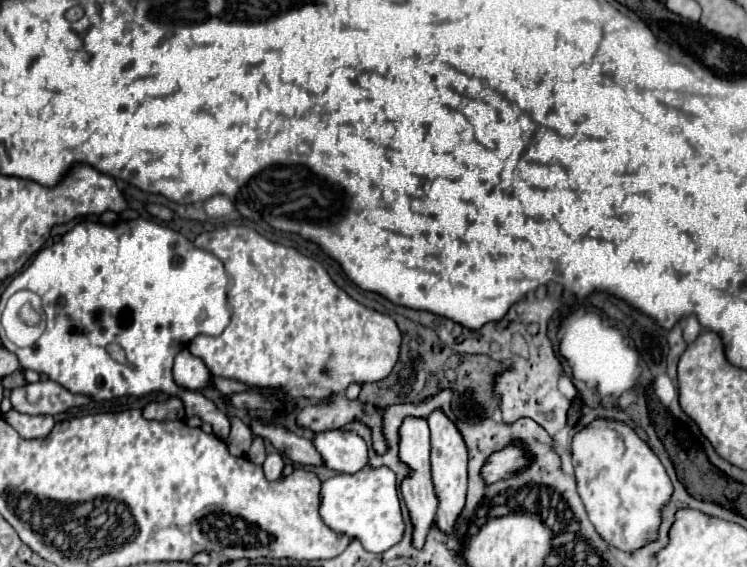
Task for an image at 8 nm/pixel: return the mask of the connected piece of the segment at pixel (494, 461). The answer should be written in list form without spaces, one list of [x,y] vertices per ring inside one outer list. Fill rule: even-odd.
[[[510,442],[508,446],[504,446],[504,450],[492,452],[488,456],[488,462],[480,470],[480,476],[488,484],[512,478],[520,470],[524,470],[524,466],[532,466],[532,460],[534,456],[530,456],[524,442]]]

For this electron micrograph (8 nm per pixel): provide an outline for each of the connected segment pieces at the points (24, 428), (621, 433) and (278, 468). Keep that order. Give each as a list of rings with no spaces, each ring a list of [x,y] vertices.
[[[10,410],[6,412],[4,420],[22,436],[22,438],[44,438],[50,434],[50,430],[54,428],[54,418],[48,414],[38,414],[38,416],[30,416],[30,414],[20,414],[18,410]]]
[[[596,418],[572,438],[572,464],[578,494],[598,534],[620,550],[636,550],[656,538],[660,510],[672,484],[652,448],[624,422]]]
[[[278,452],[270,454],[270,456],[266,458],[266,462],[262,464],[262,468],[264,468],[266,480],[274,482],[276,478],[280,478],[280,472],[282,472],[282,468],[284,468],[284,460],[282,460],[282,454],[278,454]]]

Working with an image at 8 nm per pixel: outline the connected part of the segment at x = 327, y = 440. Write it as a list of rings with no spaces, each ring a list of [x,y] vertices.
[[[346,430],[320,432],[314,438],[314,446],[326,466],[336,472],[356,474],[368,466],[368,446],[358,434]]]

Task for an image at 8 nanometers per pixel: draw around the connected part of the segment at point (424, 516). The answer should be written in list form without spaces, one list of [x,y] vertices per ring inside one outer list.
[[[408,416],[402,420],[398,428],[398,458],[410,468],[410,474],[402,480],[400,492],[406,502],[410,522],[412,522],[412,546],[424,548],[424,542],[428,538],[430,528],[436,522],[436,510],[438,510],[438,496],[432,486],[432,474],[430,474],[430,430],[426,418]]]

